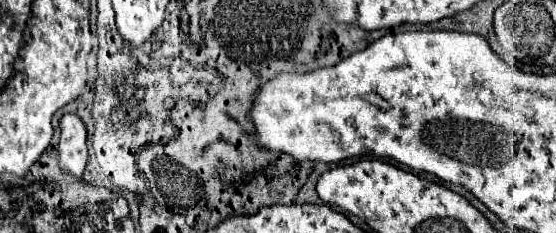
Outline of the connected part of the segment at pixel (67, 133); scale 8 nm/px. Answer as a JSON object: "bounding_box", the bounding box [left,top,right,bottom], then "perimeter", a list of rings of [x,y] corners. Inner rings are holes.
{"bounding_box":[58,115,88,177],"perimeter":[[[64,115],[60,119],[60,143],[58,143],[58,165],[62,173],[82,177],[84,165],[88,161],[86,149],[86,129],[78,115]]]}

